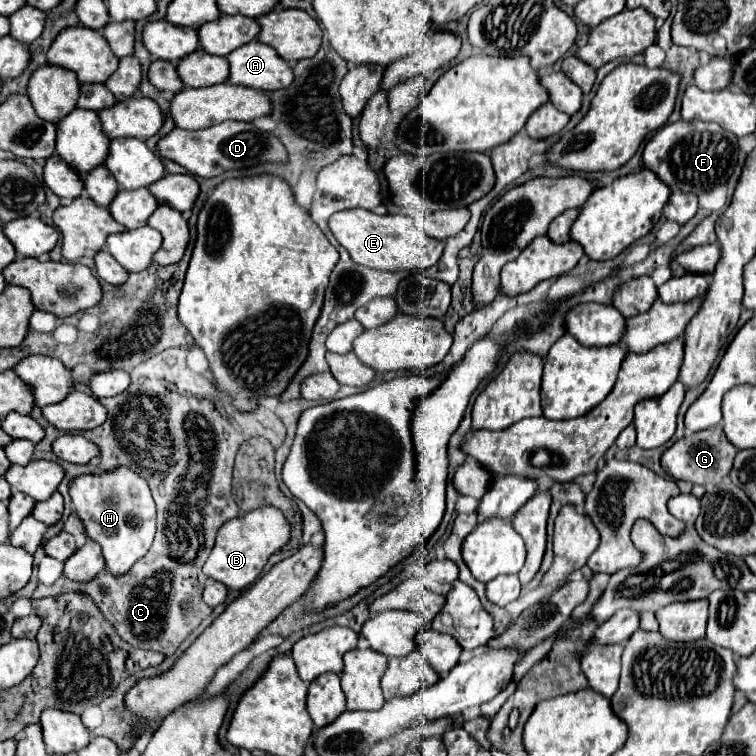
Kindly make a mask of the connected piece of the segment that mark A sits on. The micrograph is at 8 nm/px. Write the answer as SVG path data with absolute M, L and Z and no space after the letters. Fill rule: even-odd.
M253 40L227 56L231 64L229 82L265 92L287 88L293 80L293 70L267 44Z

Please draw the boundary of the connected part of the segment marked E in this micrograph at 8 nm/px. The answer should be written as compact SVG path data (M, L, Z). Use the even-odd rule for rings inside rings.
M361 208L343 210L331 216L329 228L337 238L337 242L349 252L349 256L357 264L377 268L377 270L387 270L387 272L427 270L433 264L437 264L445 248L445 242L427 236L413 224L409 216L403 216L403 214L379 216L375 212L361 210Z

